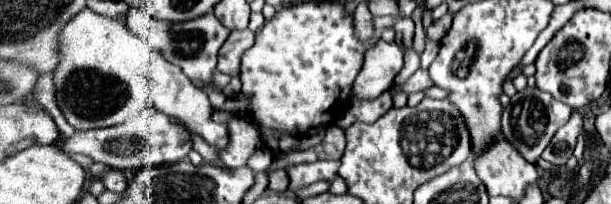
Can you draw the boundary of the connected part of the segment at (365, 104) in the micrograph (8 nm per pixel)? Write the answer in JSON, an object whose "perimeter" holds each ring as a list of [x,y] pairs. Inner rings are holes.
{"perimeter":[[[389,91],[381,93],[377,99],[355,99],[351,103],[351,107],[345,111],[343,119],[337,121],[337,125],[341,129],[347,129],[349,125],[363,121],[363,123],[375,123],[375,119],[379,119],[383,113],[387,113],[387,109],[393,107],[393,95]]]}

